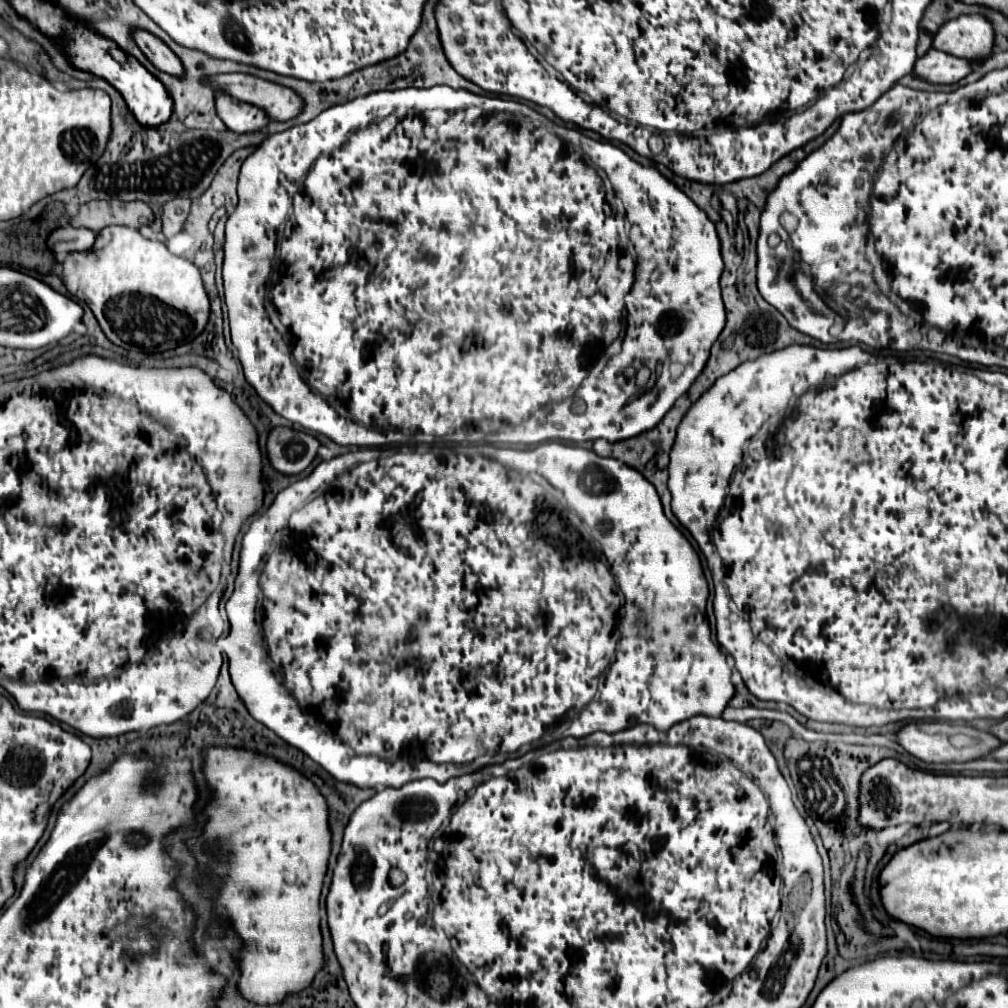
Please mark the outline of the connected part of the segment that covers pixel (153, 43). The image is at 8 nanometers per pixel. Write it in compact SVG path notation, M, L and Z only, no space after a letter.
M136 28L136 30L132 30L132 38L138 44L138 48L148 56L148 60L158 70L174 74L174 76L184 74L180 58L158 36L154 36L154 34L150 34L150 32L142 30L142 28Z

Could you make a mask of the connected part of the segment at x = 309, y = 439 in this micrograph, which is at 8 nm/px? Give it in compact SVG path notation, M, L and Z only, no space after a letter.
M286 426L272 428L266 442L268 460L282 474L300 474L306 470L316 458L318 446L320 442L314 436Z

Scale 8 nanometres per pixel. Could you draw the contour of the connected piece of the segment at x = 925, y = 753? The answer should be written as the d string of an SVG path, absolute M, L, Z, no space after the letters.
M908 722L896 734L894 740L912 756L924 762L966 762L988 752L1000 744L992 734L976 730L972 726L952 726L946 722Z

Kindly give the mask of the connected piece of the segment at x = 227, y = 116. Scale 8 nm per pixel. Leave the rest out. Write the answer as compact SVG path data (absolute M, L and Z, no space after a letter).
M216 94L216 110L222 122L226 124L228 130L236 134L248 134L248 132L258 132L268 126L270 118L264 110L252 104L242 104L230 96L222 98L222 94Z

